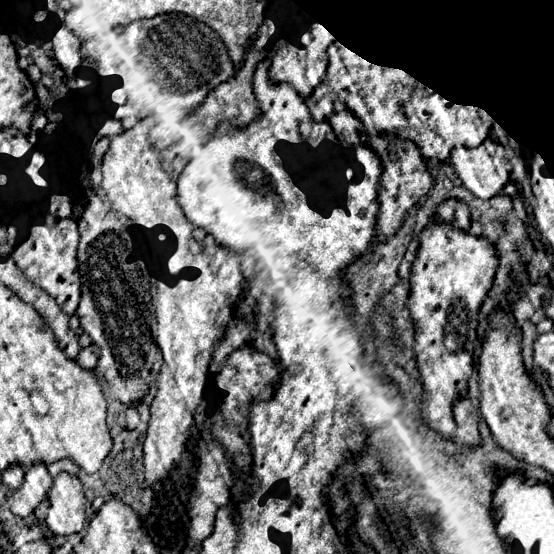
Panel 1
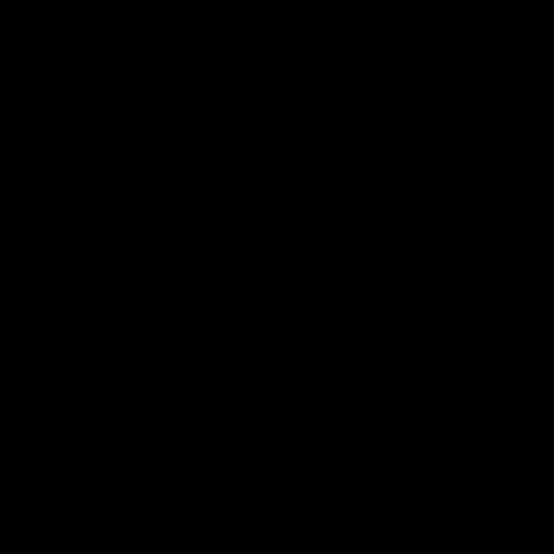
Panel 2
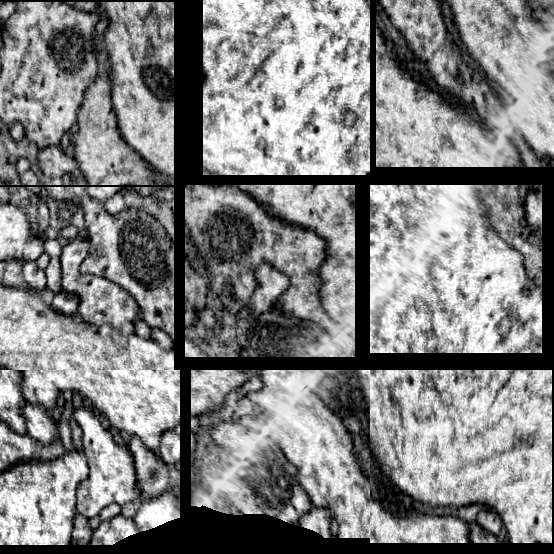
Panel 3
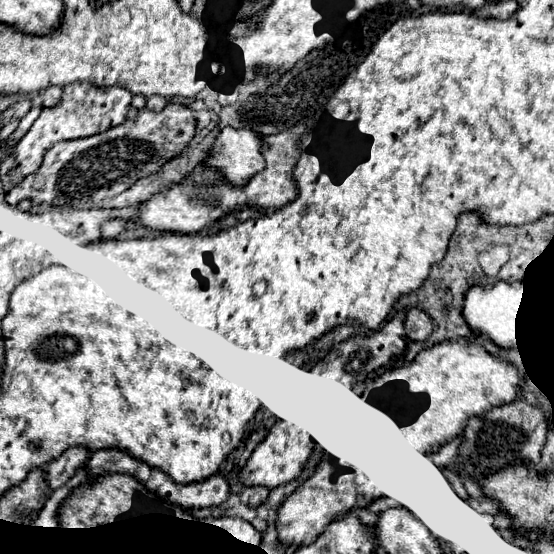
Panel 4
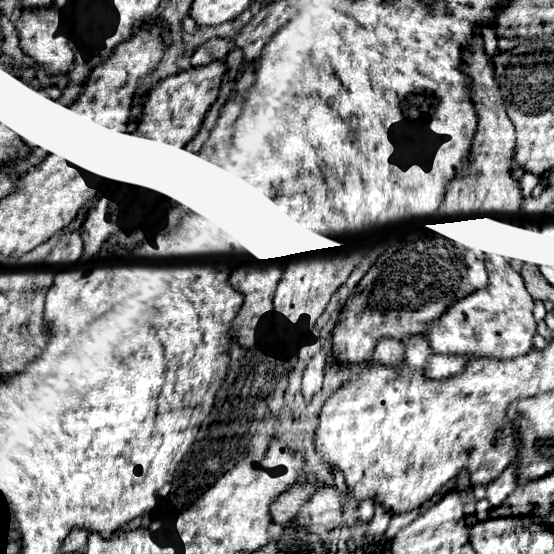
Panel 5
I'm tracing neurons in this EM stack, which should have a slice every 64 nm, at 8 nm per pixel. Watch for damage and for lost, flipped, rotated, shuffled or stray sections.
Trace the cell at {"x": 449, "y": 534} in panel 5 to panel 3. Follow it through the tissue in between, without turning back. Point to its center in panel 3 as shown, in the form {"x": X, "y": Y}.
{"x": 111, "y": 480}

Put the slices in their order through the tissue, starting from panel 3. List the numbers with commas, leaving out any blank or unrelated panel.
3, 4, 5, 1

